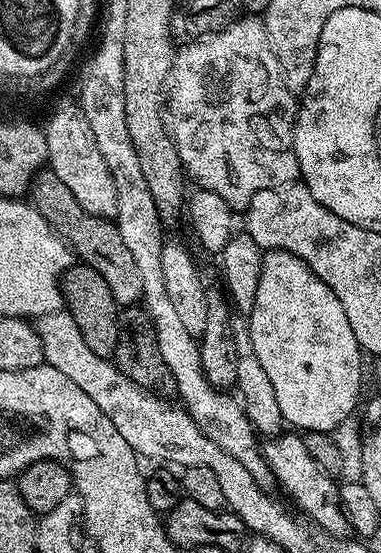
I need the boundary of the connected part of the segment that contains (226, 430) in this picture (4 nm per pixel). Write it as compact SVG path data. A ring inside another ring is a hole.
M109 32L101 36L98 42L100 45L89 59L80 79L78 105L88 118L93 139L108 165L113 184L116 185L117 213L114 222L120 237L124 237L125 247L136 260L136 269L140 269L142 274L141 302L152 317L152 325L156 329L156 345L160 345L160 357L164 357L164 365L168 365L168 373L172 373L174 378L174 391L183 399L179 400L192 421L196 421L198 428L212 441L216 441L216 445L220 445L224 453L236 457L236 461L240 461L240 465L244 465L244 469L252 473L252 477L261 487L269 488L272 483L270 466L262 458L260 439L246 415L246 410L233 394L214 387L206 379L201 367L199 340L188 333L188 328L180 322L180 317L168 298L168 289L164 289L164 273L160 273L164 225L141 172L124 115L123 37Z

